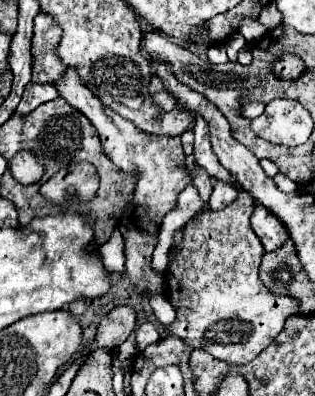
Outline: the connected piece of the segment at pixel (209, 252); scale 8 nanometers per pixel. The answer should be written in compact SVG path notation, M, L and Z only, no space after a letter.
M241 191L239 197L221 211L203 211L183 229L183 239L173 249L171 263L165 271L165 295L173 305L177 317L167 325L167 333L179 337L193 349L205 349L215 359L227 361L229 365L245 365L255 359L263 347L271 345L277 333L283 329L289 315L299 313L299 303L291 297L277 297L267 291L259 279L259 267L264 255L263 245L249 225L255 201L249 193Z

